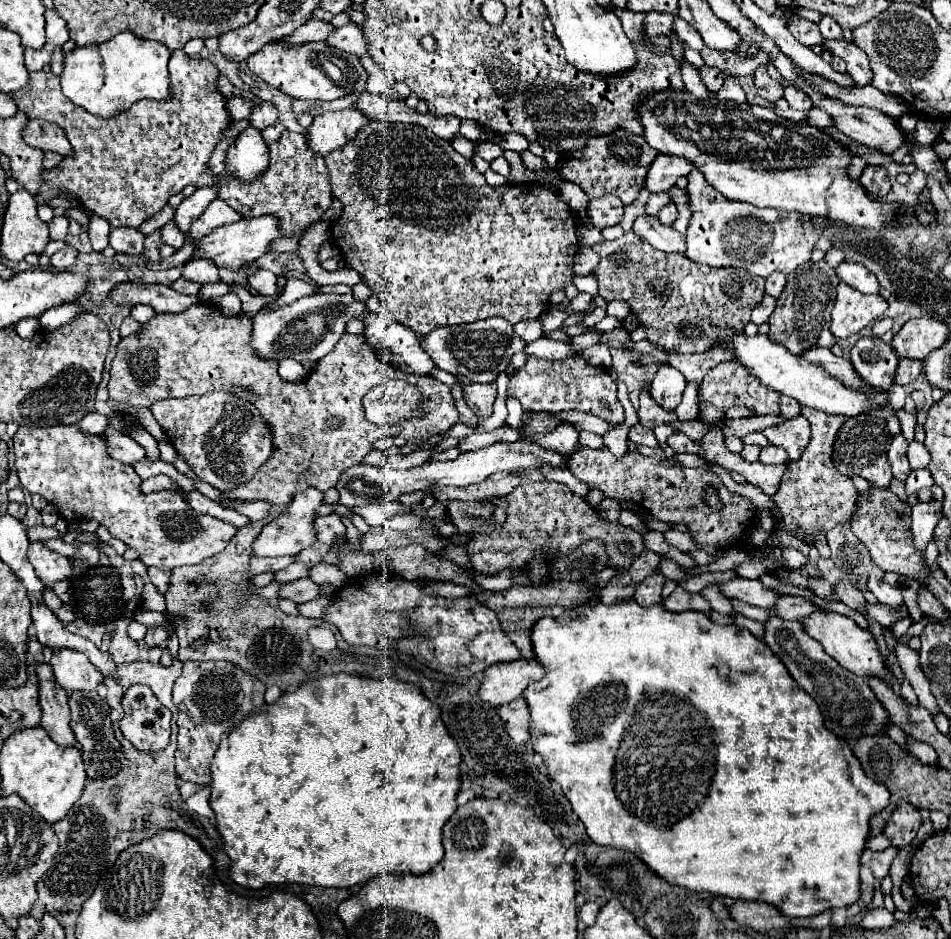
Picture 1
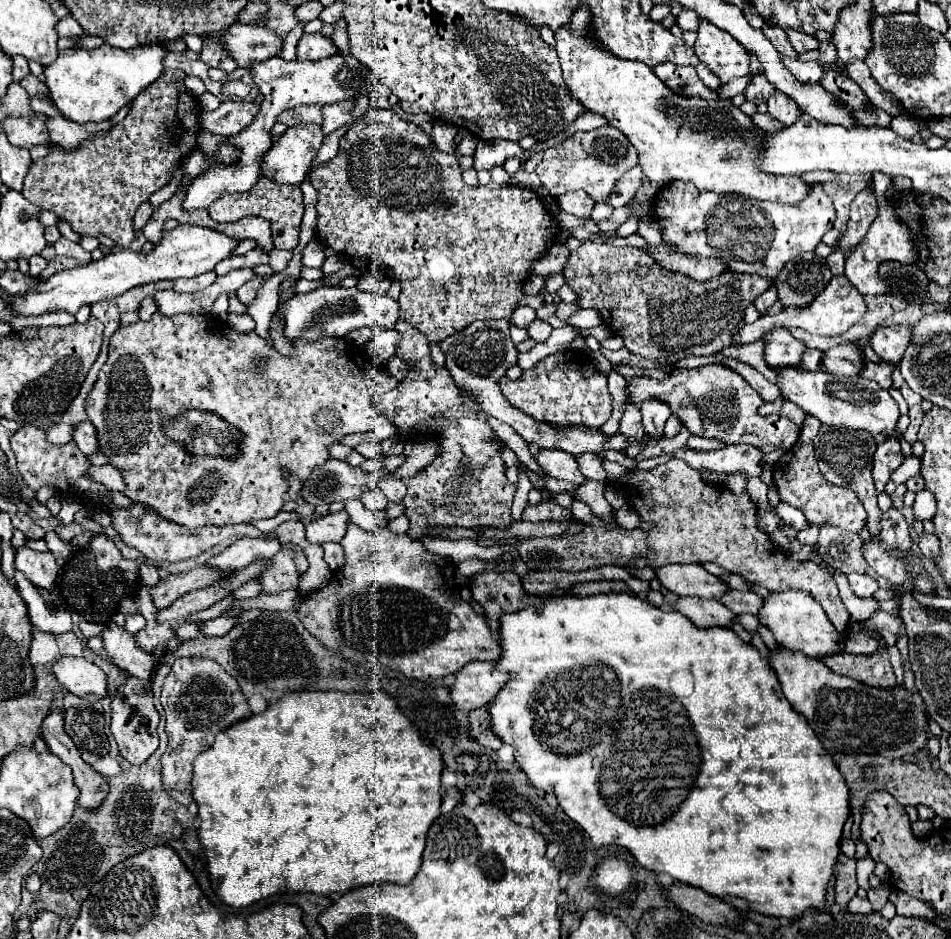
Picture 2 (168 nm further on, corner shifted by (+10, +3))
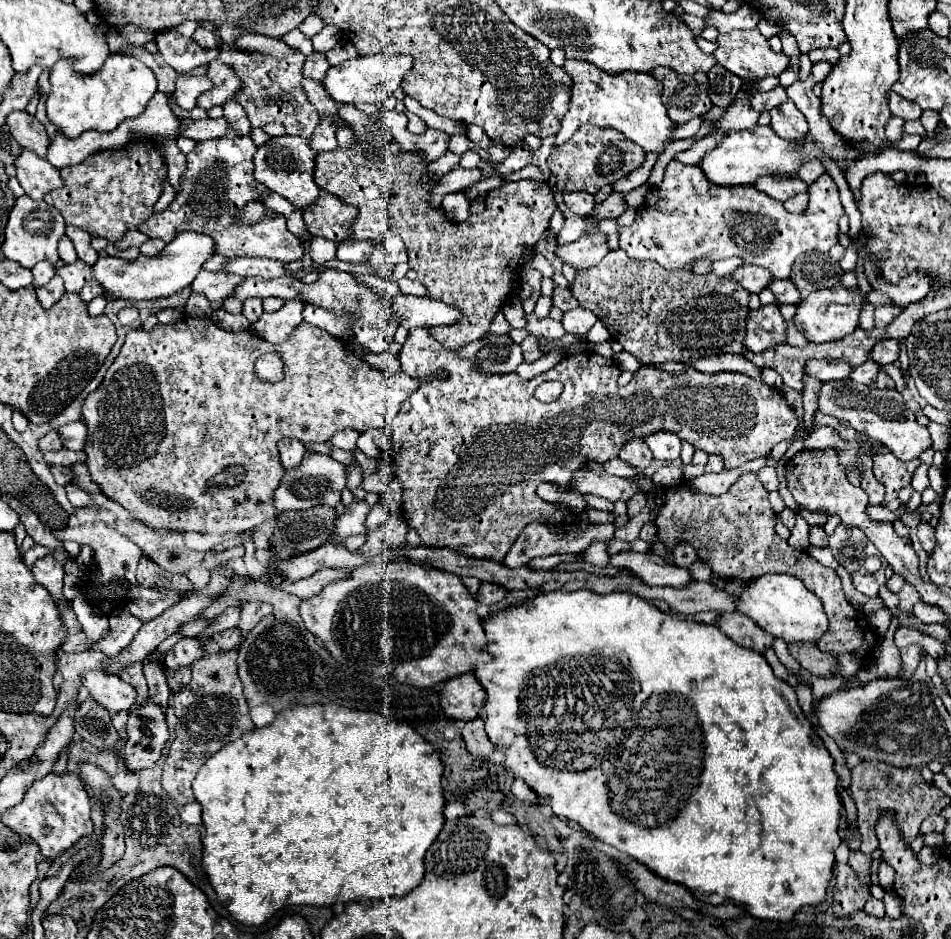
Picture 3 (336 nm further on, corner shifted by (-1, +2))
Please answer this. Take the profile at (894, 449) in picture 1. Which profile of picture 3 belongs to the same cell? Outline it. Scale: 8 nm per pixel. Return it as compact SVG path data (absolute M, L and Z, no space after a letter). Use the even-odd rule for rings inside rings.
M882 446L874 454L874 476L884 484L886 488L886 502L892 502L898 498L898 492L910 484L910 478L914 470L918 468L920 460L914 458L912 462L898 460L886 446Z

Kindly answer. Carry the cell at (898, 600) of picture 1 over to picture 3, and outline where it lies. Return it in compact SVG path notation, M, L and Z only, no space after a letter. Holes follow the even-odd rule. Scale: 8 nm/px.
M852 574L854 586L858 592L862 592L864 596L878 596L878 582L872 574Z

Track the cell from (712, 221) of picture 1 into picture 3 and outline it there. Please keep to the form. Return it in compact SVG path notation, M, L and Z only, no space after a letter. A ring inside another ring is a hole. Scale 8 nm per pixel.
M672 160L666 166L664 180L658 186L652 186L650 194L646 196L638 220L620 232L620 248L632 260L654 260L668 270L684 268L688 262L696 262L696 258L726 260L738 256L746 264L766 268L774 278L788 278L790 268L800 254L814 250L828 252L838 242L838 220L844 216L844 208L834 180L828 174L822 174L808 186L808 194L808 208L802 214L792 214L784 208L784 204L756 190L754 186L712 186L698 166L686 166L678 160Z

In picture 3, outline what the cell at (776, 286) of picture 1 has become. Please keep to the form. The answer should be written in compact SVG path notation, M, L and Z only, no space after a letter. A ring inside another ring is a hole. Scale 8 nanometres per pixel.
M778 304L760 306L758 312L748 314L748 332L744 344L750 352L760 354L764 350L772 350L772 346L786 344L786 320L780 314Z

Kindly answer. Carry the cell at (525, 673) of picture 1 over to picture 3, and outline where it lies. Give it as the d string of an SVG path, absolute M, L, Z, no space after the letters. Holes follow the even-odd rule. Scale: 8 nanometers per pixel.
M474 672L460 674L448 680L440 694L440 704L446 716L456 720L478 718L484 708L484 702L486 702L486 694Z

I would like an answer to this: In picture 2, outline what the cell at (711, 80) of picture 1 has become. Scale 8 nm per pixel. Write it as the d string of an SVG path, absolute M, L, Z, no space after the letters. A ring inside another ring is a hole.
M655 65L653 73L677 95L683 97L701 97L701 99L717 99L717 93L709 93L703 81L697 77L695 67L679 67L679 65Z

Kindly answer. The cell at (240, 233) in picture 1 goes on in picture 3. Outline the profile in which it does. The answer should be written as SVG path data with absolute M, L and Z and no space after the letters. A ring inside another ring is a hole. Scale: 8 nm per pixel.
M184 230L176 234L176 238L166 244L162 254L158 256L138 256L136 260L124 260L116 256L98 258L98 262L92 266L92 280L98 282L104 290L106 300L150 300L150 298L164 298L180 292L182 288L190 286L204 266L208 258L216 254L216 242L208 238L206 234L196 234L192 230Z

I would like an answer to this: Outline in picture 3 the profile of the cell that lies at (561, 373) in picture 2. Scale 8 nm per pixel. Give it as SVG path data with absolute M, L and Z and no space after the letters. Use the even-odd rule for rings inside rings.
M412 328L408 332L408 338L400 350L400 364L402 364L402 372L406 372L408 376L412 378L420 378L420 390L416 390L408 400L402 402L400 406L400 412L396 414L396 418L392 420L392 424L388 426L388 432L390 432L390 442L392 442L392 454L394 454L394 460L396 460L396 466L398 466L398 472L396 476L402 480L402 488L404 488L404 494L402 494L402 500L404 500L404 514L406 514L406 520L408 520L408 526L414 528L422 542L430 548L452 548L464 556L472 556L472 558L490 558L490 560L496 560L496 562L502 562L502 558L506 556L506 552L510 550L510 546L514 544L514 540L520 536L522 528L528 524L528 522L542 522L542 520L548 520L548 522L562 522L564 514L560 510L554 508L554 504L548 504L544 502L538 494L536 494L536 486L540 482L552 482L552 484L564 484L568 486L572 482L572 472L576 472L578 468L584 466L584 462L588 460L598 460L598 462L606 462L614 456L618 456L620 448L624 446L626 440L634 438L634 436L650 436L658 430L668 430L668 432L674 432L676 436L680 436L680 440L688 440L694 444L694 448L700 448L708 454L720 454L726 462L726 468L736 468L740 464L744 464L746 460L754 460L754 458L764 458L770 454L770 450L782 442L782 440L788 440L794 436L796 428L798 428L798 420L796 420L796 414L794 410L786 404L784 396L776 390L776 388L770 388L766 386L764 382L758 382L758 380L752 380L748 378L746 374L740 374L740 372L716 372L716 374L704 374L704 372L698 372L698 370L692 370L692 368L686 368L684 372L678 372L678 374L672 374L672 372L664 372L664 370L658 370L654 366L640 366L638 372L634 374L634 378L630 380L628 386L620 388L617 384L618 377L621 370L612 362L612 360L606 360L598 354L594 354L592 350L588 352L580 352L580 354L568 354L564 356L554 368L550 368L548 372L540 374L538 378L532 378L532 380L522 380L516 372L514 374L482 374L482 372L476 372L474 370L474 360L464 360L464 358L458 358L456 352L440 346L438 340L434 340L430 336L428 330L424 328ZM444 370L446 372L446 378L438 378L436 374ZM546 380L560 380L564 384L564 390L560 394L560 398L556 402L550 402L550 404L544 404L544 402L538 402L534 400L534 390L540 382L546 382ZM542 518L542 520L540 520Z

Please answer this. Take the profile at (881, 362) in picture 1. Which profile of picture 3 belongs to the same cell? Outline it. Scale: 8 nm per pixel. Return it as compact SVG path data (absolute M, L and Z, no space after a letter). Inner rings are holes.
M808 360L804 370L822 382L844 380L844 378L848 378L848 374L852 374L852 366L848 366L848 362L840 362L840 360Z

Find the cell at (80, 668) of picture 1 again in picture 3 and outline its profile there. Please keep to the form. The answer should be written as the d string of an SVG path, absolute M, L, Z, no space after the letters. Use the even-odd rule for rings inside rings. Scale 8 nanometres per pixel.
M88 670L82 674L82 686L88 688L90 696L100 702L110 714L130 710L136 700L136 690L114 674L104 674L104 670Z

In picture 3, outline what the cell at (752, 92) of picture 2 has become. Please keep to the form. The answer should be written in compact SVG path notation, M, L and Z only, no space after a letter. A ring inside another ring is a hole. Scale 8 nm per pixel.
M776 86L772 88L770 92L760 92L760 94L754 94L752 96L752 108L758 110L758 112L764 112L764 110L772 110L776 106L780 106L782 102L786 102L788 96L786 96L786 88L784 86Z

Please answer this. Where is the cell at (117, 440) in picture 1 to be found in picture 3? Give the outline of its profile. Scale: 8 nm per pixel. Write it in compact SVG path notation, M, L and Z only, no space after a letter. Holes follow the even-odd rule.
M70 422L58 428L58 434L62 436L64 446L68 450L84 450L86 440L88 440L88 428L84 426L84 422Z

